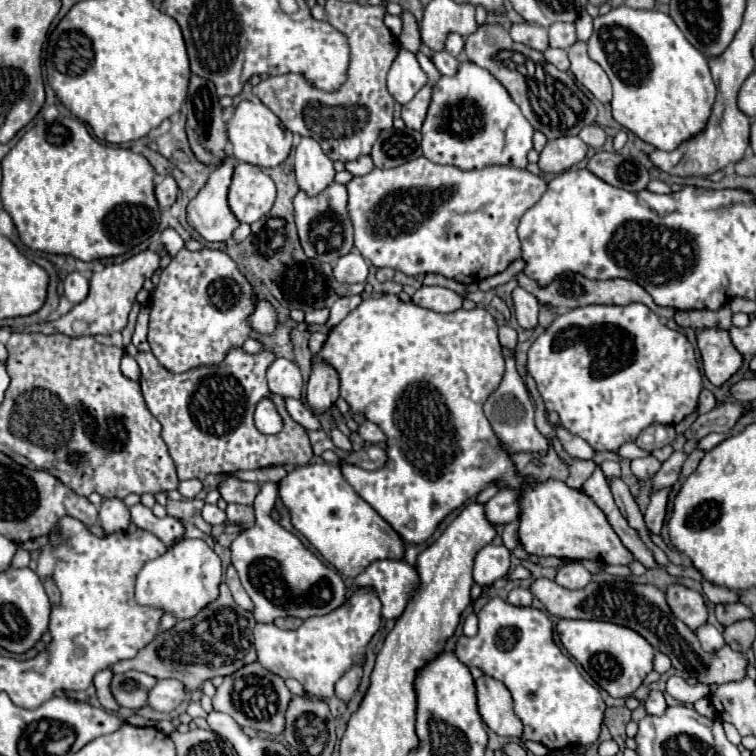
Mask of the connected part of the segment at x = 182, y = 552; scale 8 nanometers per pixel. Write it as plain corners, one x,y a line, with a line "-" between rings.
184,538
172,546
164,556
144,564
136,578
136,600
140,604
160,606
178,620
192,618
200,608
218,598
218,584
222,582
222,564
216,552
204,540

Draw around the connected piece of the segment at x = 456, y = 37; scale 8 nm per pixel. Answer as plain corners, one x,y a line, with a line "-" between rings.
456,32
448,34
448,40
446,40
446,50
452,54
452,56
460,56
460,52
464,50
464,38

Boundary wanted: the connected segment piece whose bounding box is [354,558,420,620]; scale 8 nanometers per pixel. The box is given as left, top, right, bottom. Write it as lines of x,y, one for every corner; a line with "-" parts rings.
376,560
354,580
358,586
372,586
382,600
382,616
398,618
408,600
418,592
420,576
406,560

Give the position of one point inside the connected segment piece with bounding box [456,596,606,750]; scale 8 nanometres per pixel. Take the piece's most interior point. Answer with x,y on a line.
514,644

